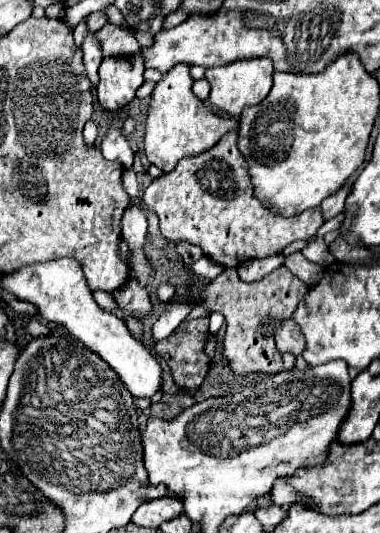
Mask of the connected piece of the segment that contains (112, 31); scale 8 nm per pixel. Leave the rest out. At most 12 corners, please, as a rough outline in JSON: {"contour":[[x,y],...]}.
{"contour":[[118,24],[98,30],[102,56],[132,56],[136,34]]}

